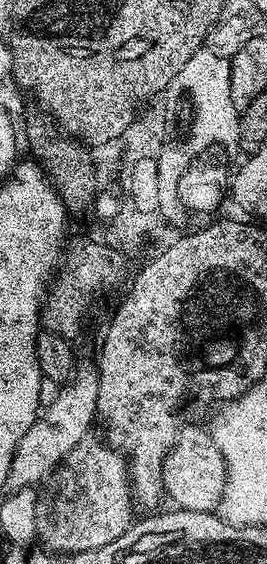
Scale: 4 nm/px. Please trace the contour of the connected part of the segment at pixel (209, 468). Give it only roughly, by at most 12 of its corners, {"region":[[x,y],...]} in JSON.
{"region":[[199,423],[179,430],[163,490],[189,511],[218,510],[227,468]]}

